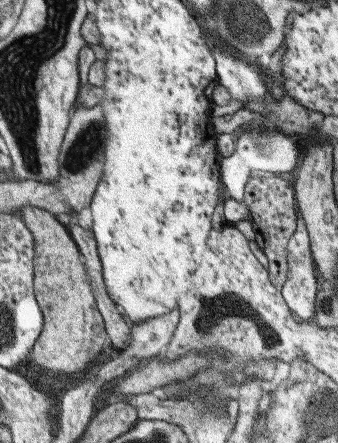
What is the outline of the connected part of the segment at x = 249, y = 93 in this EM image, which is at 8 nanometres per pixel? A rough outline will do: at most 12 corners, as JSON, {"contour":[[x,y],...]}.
{"contour":[[218,50],[218,82],[231,96],[214,114],[232,115],[242,103],[264,96],[266,86],[256,64]]}

